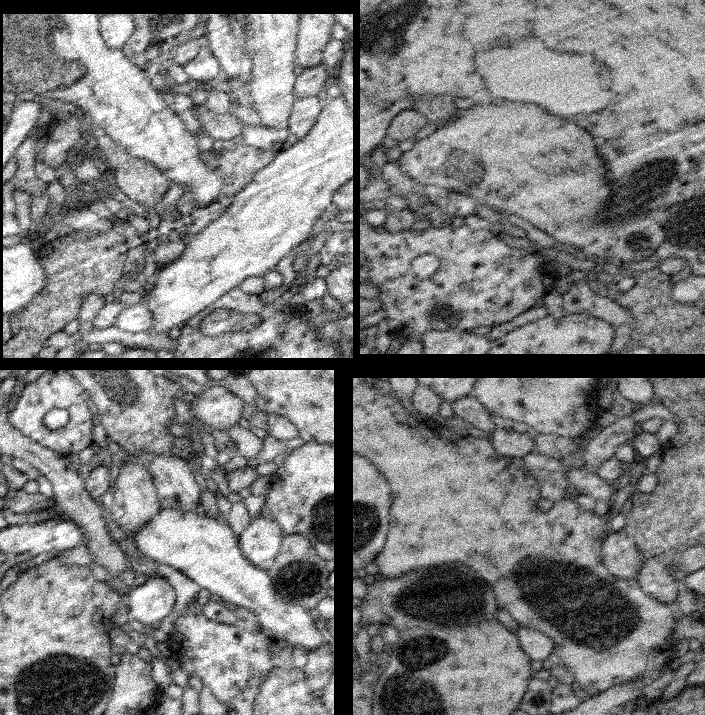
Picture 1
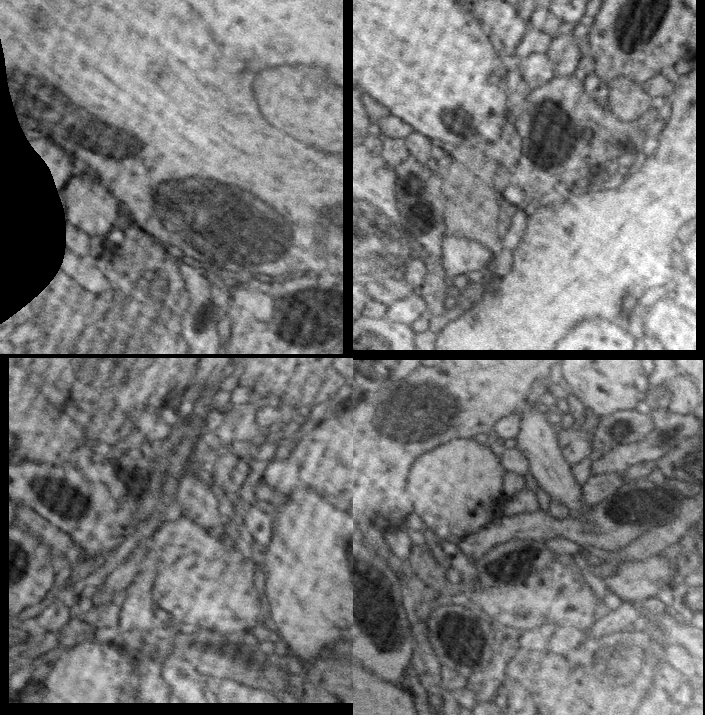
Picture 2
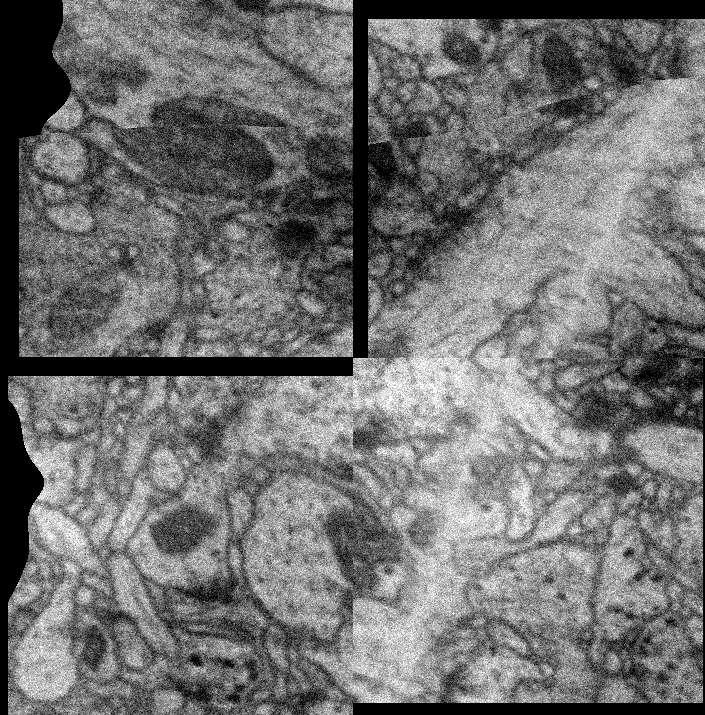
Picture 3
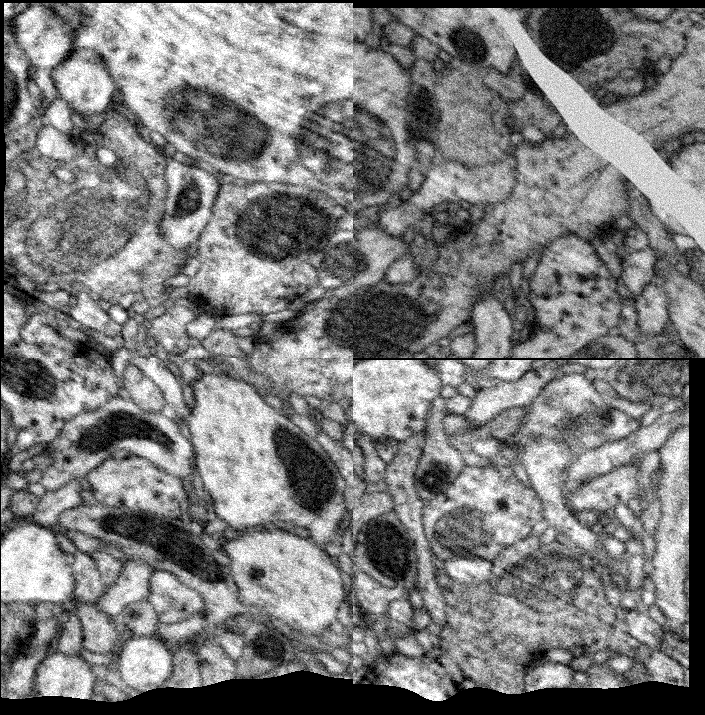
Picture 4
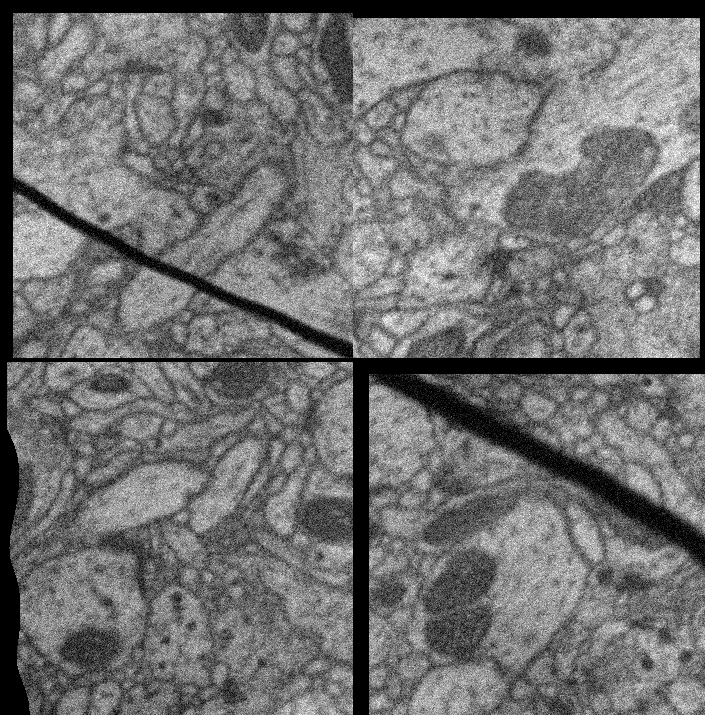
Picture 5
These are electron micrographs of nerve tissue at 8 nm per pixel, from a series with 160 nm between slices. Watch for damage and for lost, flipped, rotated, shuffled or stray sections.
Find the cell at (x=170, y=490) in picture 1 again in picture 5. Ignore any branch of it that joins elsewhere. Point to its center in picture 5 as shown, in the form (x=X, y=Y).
(x=189, y=389)

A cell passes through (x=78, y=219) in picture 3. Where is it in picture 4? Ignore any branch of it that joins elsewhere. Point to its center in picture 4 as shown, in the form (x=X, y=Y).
(x=51, y=144)

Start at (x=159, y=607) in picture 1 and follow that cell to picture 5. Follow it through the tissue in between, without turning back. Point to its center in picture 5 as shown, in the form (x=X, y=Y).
(x=222, y=495)

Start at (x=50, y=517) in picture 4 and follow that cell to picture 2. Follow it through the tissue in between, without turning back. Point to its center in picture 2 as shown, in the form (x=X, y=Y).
(x=135, y=614)

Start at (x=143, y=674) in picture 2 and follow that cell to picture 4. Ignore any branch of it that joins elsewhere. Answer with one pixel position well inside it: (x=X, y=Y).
(x=87, y=585)

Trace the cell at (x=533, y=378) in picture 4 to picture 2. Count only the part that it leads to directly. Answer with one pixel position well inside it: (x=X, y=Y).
(x=669, y=428)

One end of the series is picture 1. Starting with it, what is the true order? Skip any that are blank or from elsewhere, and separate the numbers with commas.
1, 5, 3, 2, 4

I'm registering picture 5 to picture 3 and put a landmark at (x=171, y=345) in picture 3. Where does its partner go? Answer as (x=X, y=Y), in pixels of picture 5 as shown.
(x=625, y=390)

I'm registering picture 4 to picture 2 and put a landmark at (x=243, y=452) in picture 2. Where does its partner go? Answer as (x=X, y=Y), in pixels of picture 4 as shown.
(x=187, y=356)

